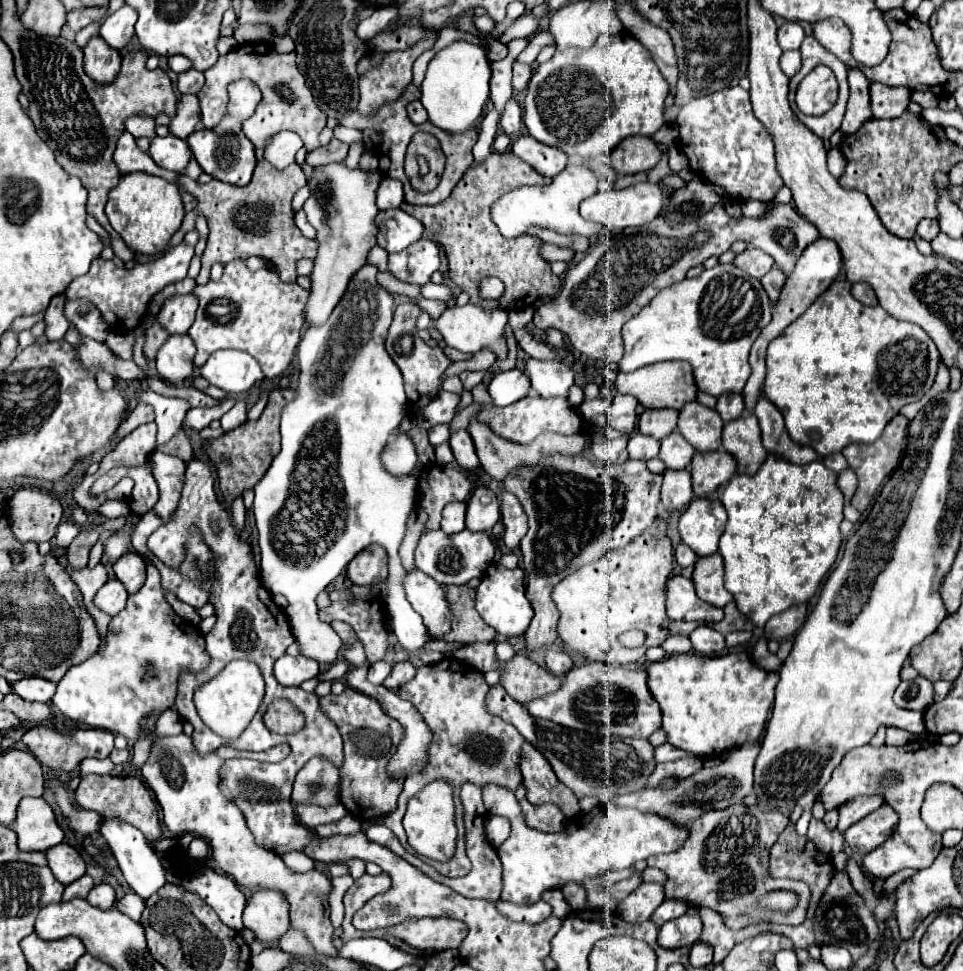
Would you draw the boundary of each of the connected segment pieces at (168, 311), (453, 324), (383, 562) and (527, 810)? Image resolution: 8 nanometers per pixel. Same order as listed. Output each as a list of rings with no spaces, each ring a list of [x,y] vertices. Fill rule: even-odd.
[[[192,294],[174,296],[162,306],[156,320],[168,334],[186,334],[194,324],[196,308],[198,308],[198,300]]]
[[[466,304],[466,306],[452,306],[452,308],[446,308],[446,312],[438,318],[438,320],[432,320],[428,314],[422,314],[418,318],[418,326],[424,328],[424,330],[438,330],[444,338],[444,342],[450,346],[450,348],[456,348],[460,352],[466,352],[466,354],[474,354],[474,352],[480,352],[480,350],[490,350],[496,354],[496,360],[506,360],[508,356],[508,346],[506,346],[506,334],[504,334],[504,326],[508,322],[508,312],[504,310],[492,310],[492,312],[484,312],[482,308],[474,306],[474,304]]]
[[[372,544],[354,556],[346,568],[352,584],[374,584],[388,576],[388,554],[382,546]]]
[[[526,798],[520,800],[520,808],[525,816],[528,826],[534,826],[534,830],[542,832],[558,832],[564,826],[564,814],[558,810],[558,806],[542,806],[534,808]]]

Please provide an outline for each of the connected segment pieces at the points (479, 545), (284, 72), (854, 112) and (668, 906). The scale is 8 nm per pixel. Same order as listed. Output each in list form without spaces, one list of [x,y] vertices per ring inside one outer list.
[[[468,528],[458,534],[444,534],[442,530],[430,530],[420,536],[414,564],[432,576],[438,584],[466,584],[472,578],[480,578],[486,572],[486,566],[492,564],[494,558],[494,544],[484,532],[470,532]]]
[[[240,44],[232,52],[218,58],[218,62],[204,72],[206,84],[198,92],[200,106],[202,106],[202,124],[204,128],[212,128],[220,122],[220,118],[226,114],[228,106],[228,92],[226,86],[238,78],[250,78],[262,92],[262,100],[256,108],[256,112],[242,124],[244,134],[250,138],[250,142],[256,148],[262,148],[266,144],[266,138],[282,132],[292,130],[296,132],[306,150],[316,150],[320,146],[318,134],[326,126],[326,114],[316,106],[308,86],[306,78],[296,66],[296,54],[278,54],[272,46],[266,44]]]
[[[850,70],[848,72],[848,84],[850,84],[850,98],[848,98],[846,116],[842,122],[842,132],[854,134],[864,122],[872,120],[870,80],[862,72]]]
[[[664,900],[662,902],[662,906],[652,914],[652,922],[656,924],[656,926],[662,926],[666,920],[672,920],[672,918],[676,918],[676,916],[682,916],[682,914],[686,914],[686,912],[694,912],[694,908],[690,908],[690,904],[684,904],[682,900],[678,902],[678,900]]]

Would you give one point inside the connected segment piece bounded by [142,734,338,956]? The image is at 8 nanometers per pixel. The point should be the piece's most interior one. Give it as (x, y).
(186, 784)

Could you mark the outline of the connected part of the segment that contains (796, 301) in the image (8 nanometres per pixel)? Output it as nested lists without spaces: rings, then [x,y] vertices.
[[[818,238],[816,242],[812,242],[802,258],[796,262],[796,268],[794,268],[794,274],[790,274],[790,278],[786,278],[786,284],[784,284],[784,290],[780,294],[780,300],[778,304],[774,304],[772,308],[772,322],[760,332],[760,336],[756,338],[752,350],[750,350],[750,368],[752,368],[752,374],[742,390],[742,398],[744,398],[744,404],[746,404],[746,410],[748,412],[754,412],[754,406],[756,402],[760,400],[762,396],[762,386],[764,386],[764,376],[766,376],[766,366],[764,366],[764,356],[766,356],[766,346],[770,344],[770,340],[774,340],[776,336],[780,336],[784,332],[784,328],[788,324],[792,324],[818,296],[822,296],[830,284],[836,280],[836,276],[840,274],[842,270],[842,254],[840,254],[840,248],[836,246],[834,240],[826,240],[826,238]]]

